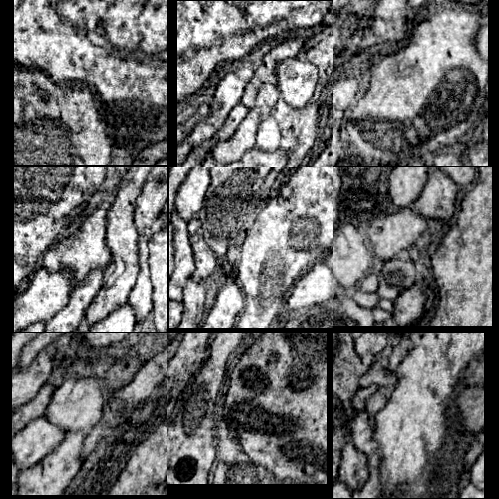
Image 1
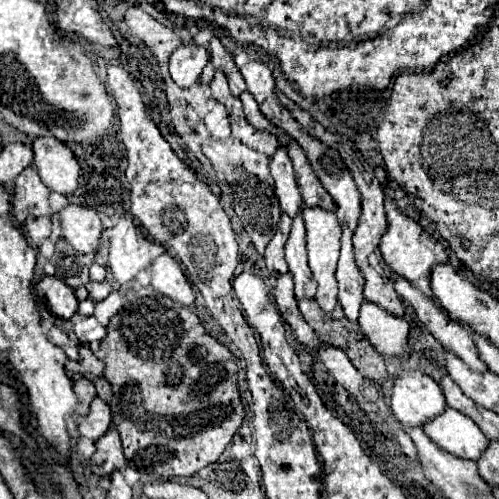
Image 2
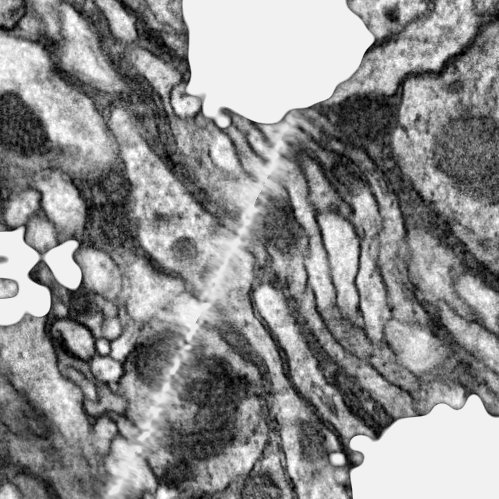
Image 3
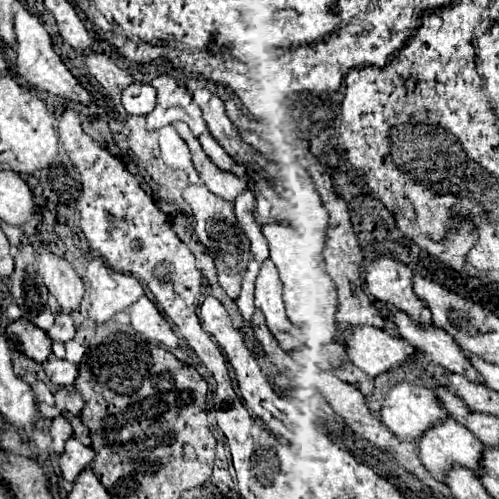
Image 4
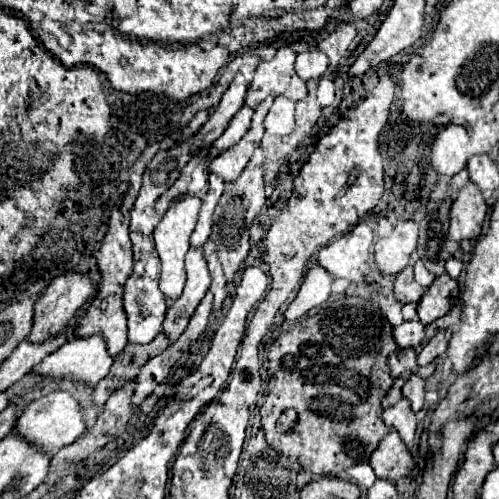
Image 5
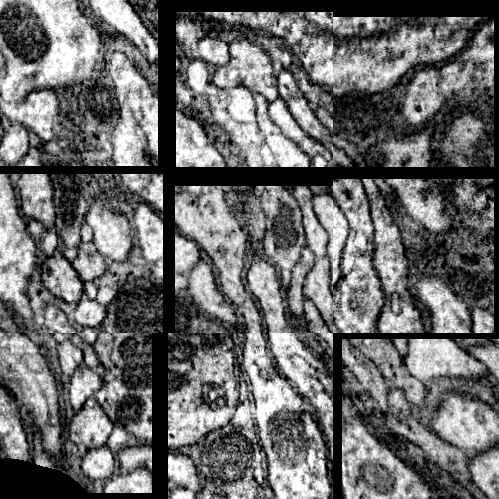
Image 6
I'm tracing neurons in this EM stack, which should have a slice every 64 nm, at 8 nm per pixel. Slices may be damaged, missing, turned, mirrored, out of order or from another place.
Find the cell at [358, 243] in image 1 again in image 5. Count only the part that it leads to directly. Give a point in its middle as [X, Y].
[344, 259]

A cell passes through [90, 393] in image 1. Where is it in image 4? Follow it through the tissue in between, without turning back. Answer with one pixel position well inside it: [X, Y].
[410, 410]

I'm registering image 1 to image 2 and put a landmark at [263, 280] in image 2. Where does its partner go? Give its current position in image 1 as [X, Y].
[214, 291]

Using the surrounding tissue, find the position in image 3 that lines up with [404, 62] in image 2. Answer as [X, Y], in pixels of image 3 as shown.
[412, 67]

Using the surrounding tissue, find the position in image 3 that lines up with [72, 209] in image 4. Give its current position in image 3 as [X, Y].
[119, 208]

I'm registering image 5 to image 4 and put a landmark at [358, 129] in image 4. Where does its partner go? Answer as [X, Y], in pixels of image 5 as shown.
[96, 129]

